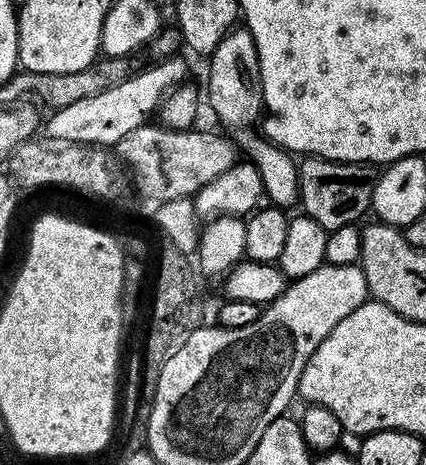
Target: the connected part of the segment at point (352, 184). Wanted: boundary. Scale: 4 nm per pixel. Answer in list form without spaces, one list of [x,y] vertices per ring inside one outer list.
[[[305,156],[302,161],[297,169],[300,211],[319,222],[326,232],[339,230],[339,226],[357,224],[360,216],[370,211],[372,191],[375,190],[379,175],[374,165],[325,160],[322,156]]]

